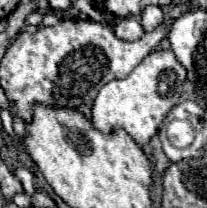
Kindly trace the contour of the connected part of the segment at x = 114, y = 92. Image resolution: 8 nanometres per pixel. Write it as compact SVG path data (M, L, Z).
M172 49L152 51L142 63L134 67L134 71L128 77L114 79L100 89L92 105L92 123L96 129L104 133L120 127L138 145L146 145L150 137L156 135L168 111L180 101L186 81L188 81L186 69L178 63Z

